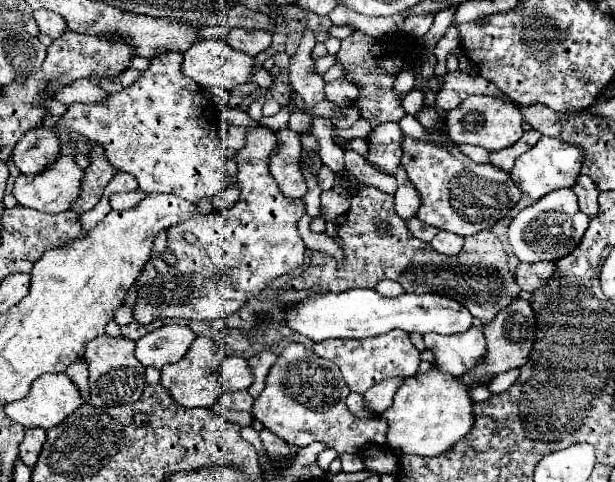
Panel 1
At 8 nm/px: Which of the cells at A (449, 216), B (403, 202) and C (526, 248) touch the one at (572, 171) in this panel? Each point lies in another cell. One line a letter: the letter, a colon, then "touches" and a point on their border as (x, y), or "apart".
A: touches (515, 184)
B: apart
C: touches (552, 192)

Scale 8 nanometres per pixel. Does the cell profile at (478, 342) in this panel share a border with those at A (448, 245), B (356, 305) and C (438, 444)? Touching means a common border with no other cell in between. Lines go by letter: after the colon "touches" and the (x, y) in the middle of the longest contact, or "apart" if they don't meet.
A: apart
B: touches (454, 333)
C: touches (445, 371)

